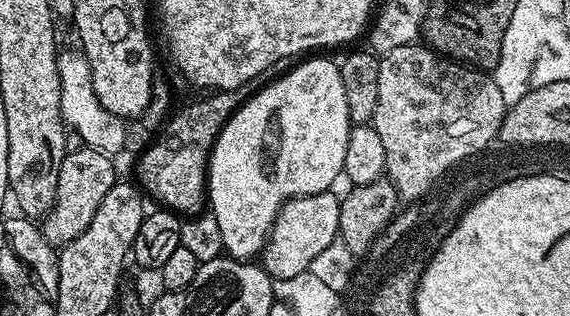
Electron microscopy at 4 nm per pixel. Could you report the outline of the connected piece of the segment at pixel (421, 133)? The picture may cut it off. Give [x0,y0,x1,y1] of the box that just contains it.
[372,43,507,202]

